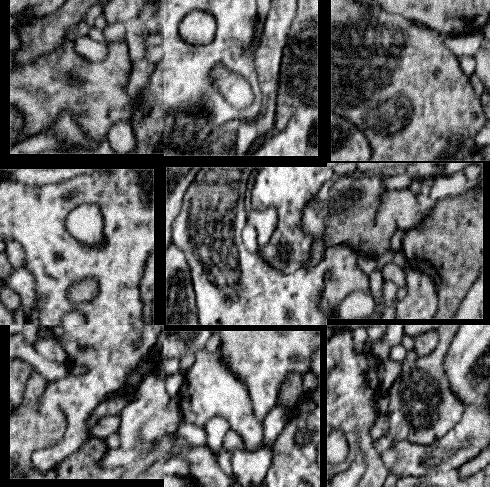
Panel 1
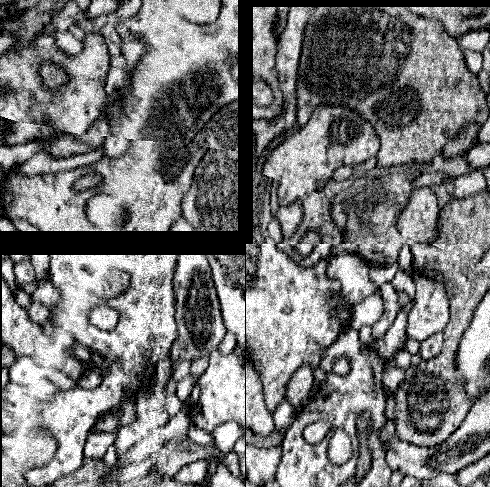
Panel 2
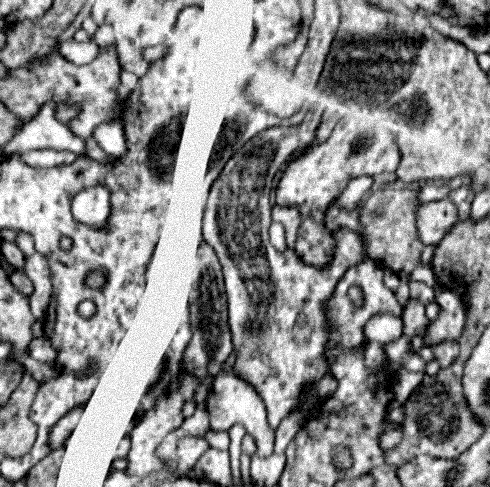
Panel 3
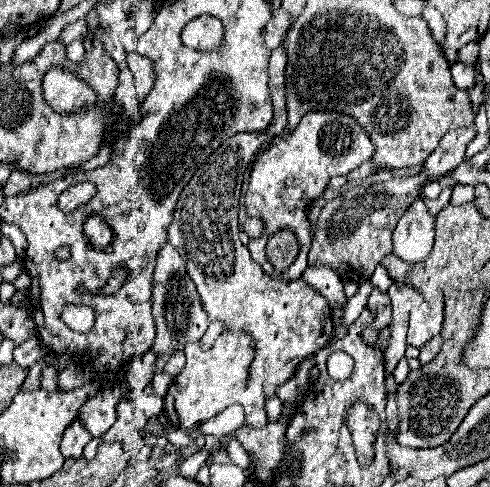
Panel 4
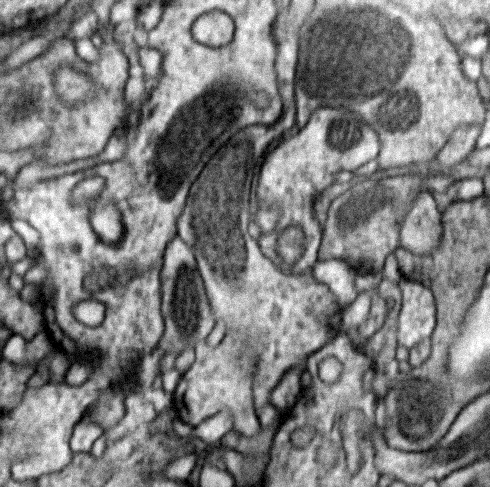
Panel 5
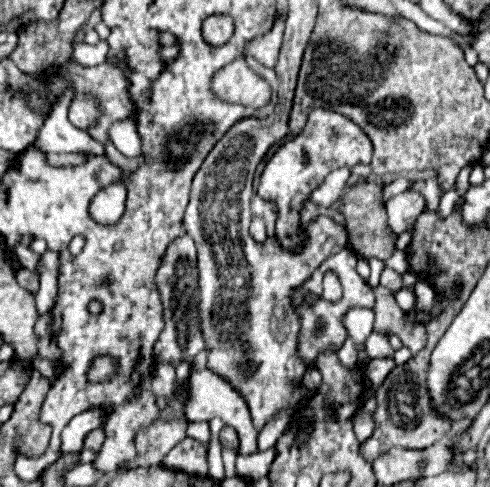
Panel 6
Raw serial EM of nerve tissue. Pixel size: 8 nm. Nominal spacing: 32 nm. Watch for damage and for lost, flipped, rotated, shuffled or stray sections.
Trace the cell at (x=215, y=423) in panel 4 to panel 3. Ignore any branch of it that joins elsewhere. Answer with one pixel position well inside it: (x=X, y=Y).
(x=236, y=434)

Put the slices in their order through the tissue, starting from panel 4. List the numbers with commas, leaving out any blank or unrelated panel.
4, 5, 2, 1, 3, 6

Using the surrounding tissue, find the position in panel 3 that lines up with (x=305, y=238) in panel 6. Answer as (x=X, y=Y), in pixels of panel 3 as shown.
(x=327, y=245)

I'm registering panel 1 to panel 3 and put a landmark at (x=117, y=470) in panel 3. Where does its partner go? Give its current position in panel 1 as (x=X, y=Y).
(x=108, y=448)

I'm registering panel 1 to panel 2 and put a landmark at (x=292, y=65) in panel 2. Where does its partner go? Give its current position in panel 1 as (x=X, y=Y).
(x=272, y=67)

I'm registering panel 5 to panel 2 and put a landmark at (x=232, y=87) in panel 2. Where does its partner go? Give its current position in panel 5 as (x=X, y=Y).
(x=246, y=110)

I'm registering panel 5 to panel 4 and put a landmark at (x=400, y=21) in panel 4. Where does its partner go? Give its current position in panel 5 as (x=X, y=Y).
(x=409, y=16)

